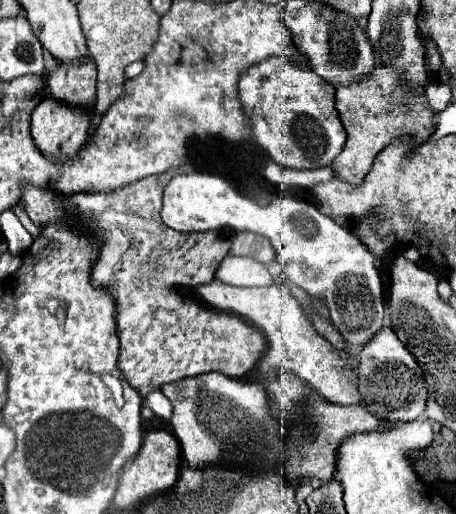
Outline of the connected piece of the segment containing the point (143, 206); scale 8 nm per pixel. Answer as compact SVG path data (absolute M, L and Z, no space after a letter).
M158 177L132 183L124 191L74 193L70 197L24 187L22 203L38 227L64 223L66 217L76 213L76 217L88 217L90 233L102 237L100 255L90 279L114 297L120 339L118 367L142 397L148 397L166 383L212 371L242 377L258 363L266 347L266 339L264 335L260 339L258 329L242 317L208 307L186 293L214 279L220 261L230 251L230 241L222 239L216 231L182 235L166 227L160 219L162 185Z

